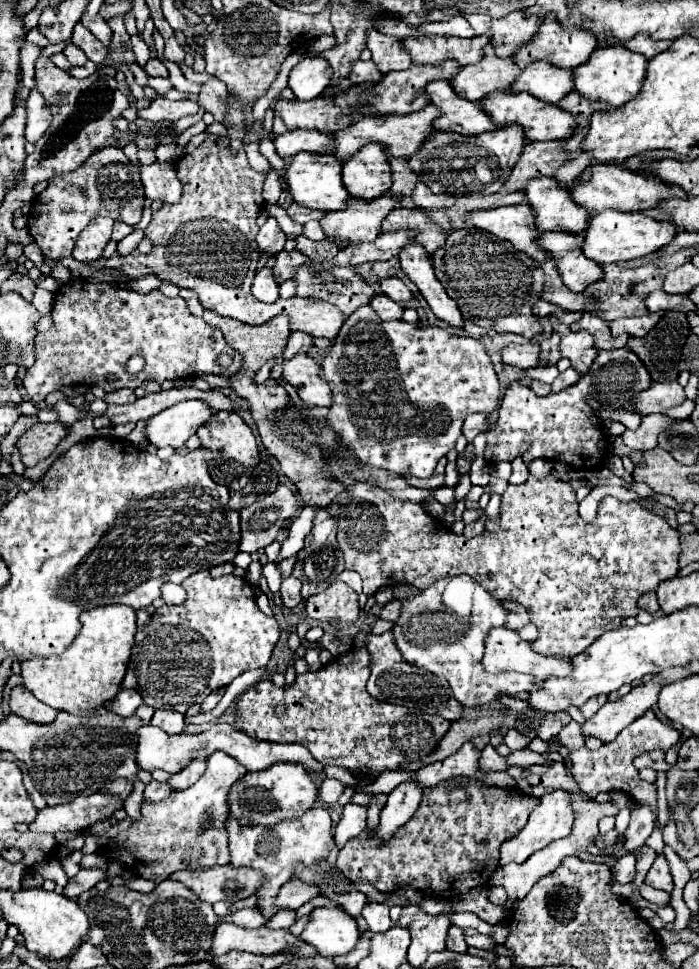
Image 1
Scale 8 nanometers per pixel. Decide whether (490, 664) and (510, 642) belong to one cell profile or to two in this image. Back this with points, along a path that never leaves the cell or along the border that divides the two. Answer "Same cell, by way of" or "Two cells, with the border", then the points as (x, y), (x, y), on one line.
Same cell, by way of (505, 657)

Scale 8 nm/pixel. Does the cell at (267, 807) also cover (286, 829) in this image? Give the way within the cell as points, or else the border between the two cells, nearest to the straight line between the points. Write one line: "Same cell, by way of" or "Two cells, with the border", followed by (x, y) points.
Two cells, with the border (229, 814), (236, 816), (236, 819), (242, 825), (271, 827), (277, 824), (277, 822), (281, 822), (281, 820), (300, 818), (312, 808)

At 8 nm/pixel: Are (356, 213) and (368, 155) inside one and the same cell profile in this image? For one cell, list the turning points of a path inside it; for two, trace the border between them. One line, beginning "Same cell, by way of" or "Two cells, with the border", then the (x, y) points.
Two cells, with the border (352, 197), (363, 200), (374, 200), (377, 199), (379, 196), (388, 193)

